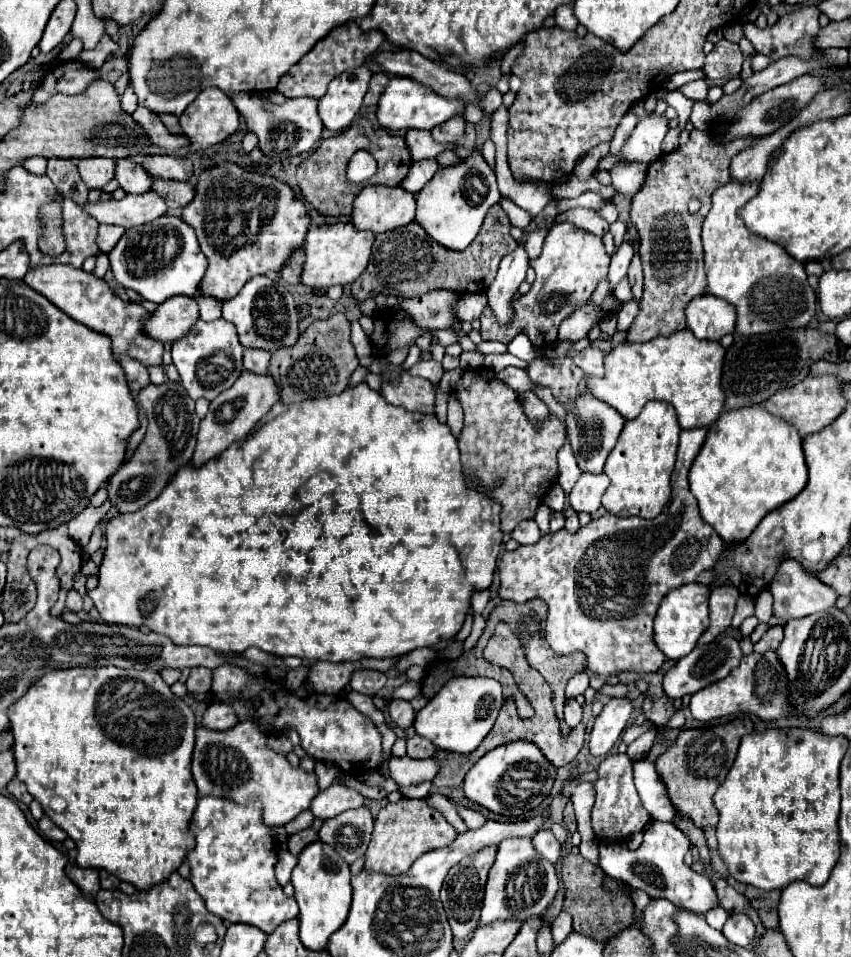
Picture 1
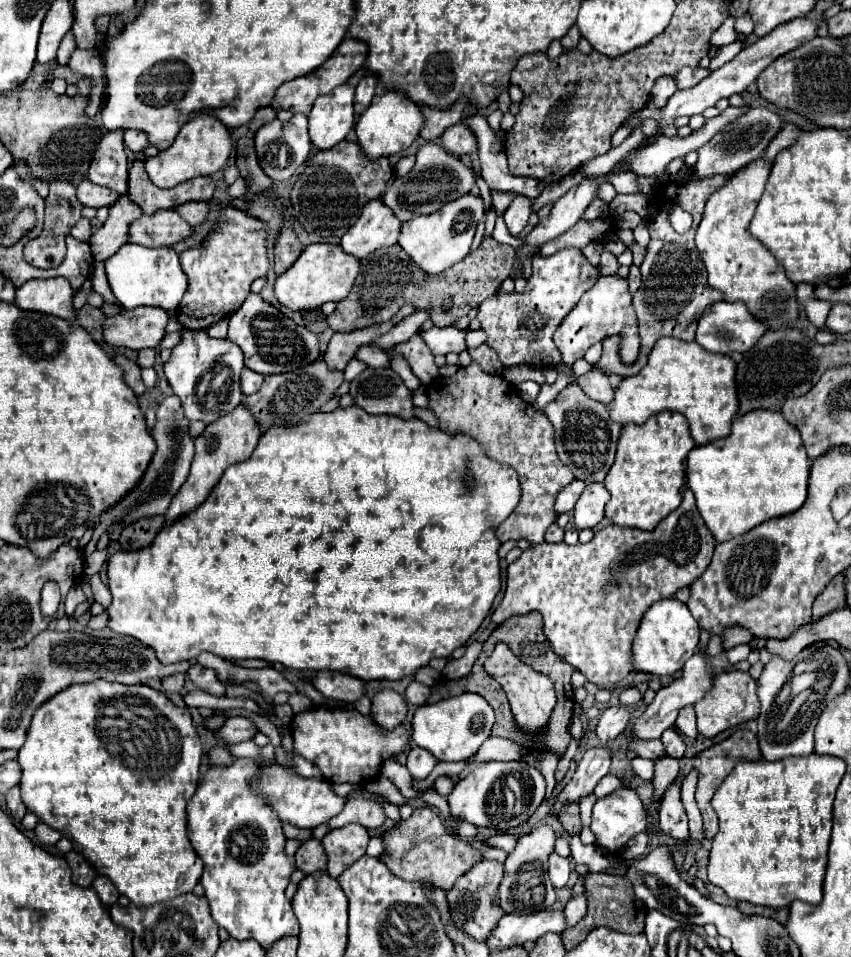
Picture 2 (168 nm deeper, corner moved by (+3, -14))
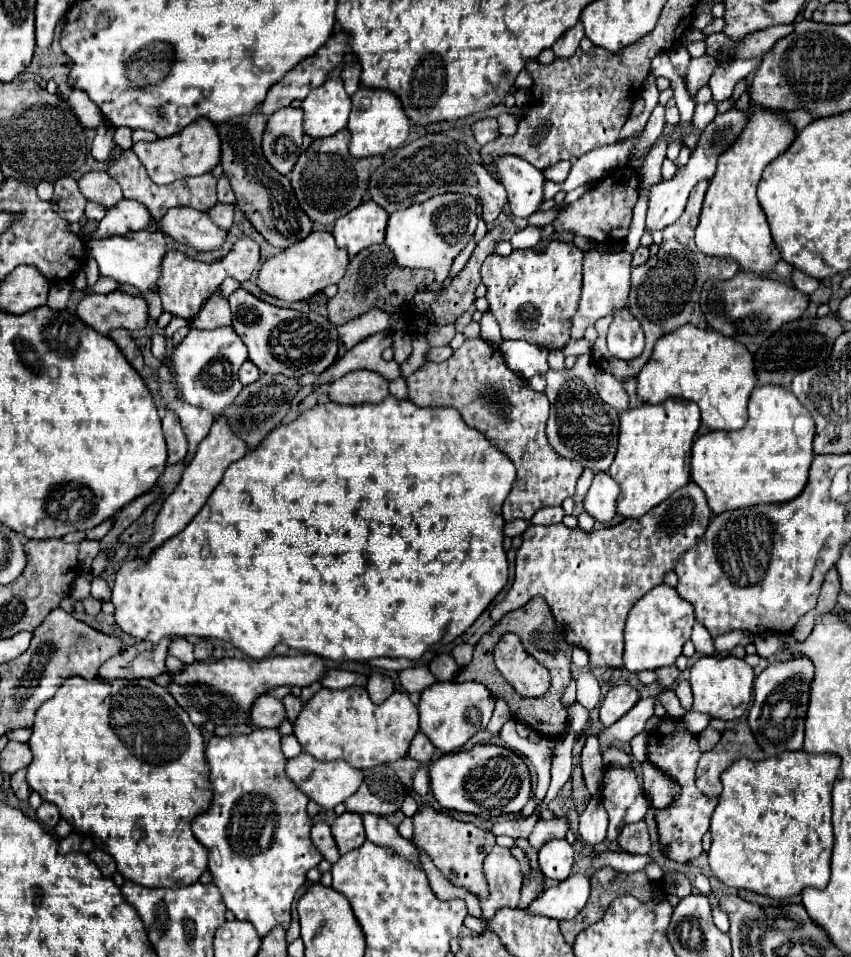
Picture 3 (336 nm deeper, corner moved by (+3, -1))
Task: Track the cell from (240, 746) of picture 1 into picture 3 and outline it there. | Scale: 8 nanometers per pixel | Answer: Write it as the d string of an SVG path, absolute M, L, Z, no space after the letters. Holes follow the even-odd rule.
M300 753L298 757L290 759L286 765L286 773L296 783L296 787L300 787L312 801L316 801L324 809L334 809L338 803L344 803L364 781L364 769L356 769L344 761L324 763L324 761L312 759L312 755L306 755L306 753Z

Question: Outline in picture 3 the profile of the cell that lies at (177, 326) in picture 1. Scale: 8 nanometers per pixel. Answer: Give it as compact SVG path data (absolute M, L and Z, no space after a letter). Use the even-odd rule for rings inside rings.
M114 291L106 295L84 297L76 307L76 315L94 331L108 335L112 329L144 329L148 319L148 305L142 297Z

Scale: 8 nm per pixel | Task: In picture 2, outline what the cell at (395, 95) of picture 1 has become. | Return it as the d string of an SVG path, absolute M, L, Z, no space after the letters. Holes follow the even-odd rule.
M388 90L384 96L374 98L370 108L360 116L356 124L356 134L362 152L368 158L380 158L380 156L392 156L408 150L412 142L418 138L422 126L424 126L424 114L420 106L408 100L408 96L402 94L400 90Z

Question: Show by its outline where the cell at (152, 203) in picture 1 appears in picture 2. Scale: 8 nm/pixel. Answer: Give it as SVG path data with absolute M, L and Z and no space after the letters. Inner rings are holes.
M174 210L156 212L156 216L140 216L128 228L128 242L144 244L144 246L174 246L182 238L192 234L192 226L184 218L180 218Z

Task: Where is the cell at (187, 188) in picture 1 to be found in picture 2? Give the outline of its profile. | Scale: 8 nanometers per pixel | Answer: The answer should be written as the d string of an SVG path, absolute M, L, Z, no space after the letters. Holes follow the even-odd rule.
M188 202L188 204L180 204L180 208L174 208L190 226L198 226L208 212L208 204L206 202Z

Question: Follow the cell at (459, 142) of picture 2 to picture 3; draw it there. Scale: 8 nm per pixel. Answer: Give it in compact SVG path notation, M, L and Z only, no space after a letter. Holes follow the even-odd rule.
M482 119L482 121L476 121L472 125L472 131L474 131L474 137L480 145L486 145L488 141L494 141L500 137L500 131L498 131L498 121L496 119Z

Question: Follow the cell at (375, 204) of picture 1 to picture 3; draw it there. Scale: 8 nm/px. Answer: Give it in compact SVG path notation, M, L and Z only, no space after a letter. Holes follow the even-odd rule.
M366 201L348 215L340 217L334 225L334 239L340 249L346 249L350 257L358 255L362 249L382 243L386 233L388 213L374 201Z

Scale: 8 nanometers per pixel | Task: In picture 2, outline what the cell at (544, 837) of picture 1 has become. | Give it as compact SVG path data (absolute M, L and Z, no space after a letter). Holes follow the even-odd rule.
M552 854L548 858L548 876L550 876L554 888L566 886L568 874L570 874L570 862L566 858L560 858L558 854Z

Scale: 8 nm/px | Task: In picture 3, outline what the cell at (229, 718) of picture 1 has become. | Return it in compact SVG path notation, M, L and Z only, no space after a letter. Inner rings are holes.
M262 695L256 699L252 707L252 725L254 727L280 727L280 723L286 719L284 703L276 697Z

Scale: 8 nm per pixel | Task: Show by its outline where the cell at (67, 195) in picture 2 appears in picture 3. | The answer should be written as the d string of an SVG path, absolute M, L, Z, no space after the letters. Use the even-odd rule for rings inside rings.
M72 177L58 179L54 185L54 199L52 199L54 211L66 219L66 221L80 221L84 215L86 199L78 189L78 183Z

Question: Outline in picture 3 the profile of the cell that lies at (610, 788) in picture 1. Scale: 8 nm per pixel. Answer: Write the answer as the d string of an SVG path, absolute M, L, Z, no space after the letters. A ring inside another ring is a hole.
M612 767L606 771L602 803L610 815L606 839L612 843L624 825L640 821L648 809L648 801L632 767Z

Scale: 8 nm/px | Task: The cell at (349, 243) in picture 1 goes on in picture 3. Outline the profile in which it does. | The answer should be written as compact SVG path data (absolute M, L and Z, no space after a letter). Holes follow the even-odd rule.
M312 231L304 241L294 243L292 247L280 251L278 255L266 259L258 271L256 285L264 293L278 297L282 301L302 301L312 297L314 293L322 291L324 287L338 283L348 267L348 253L338 249L334 243L332 233L328 231Z

